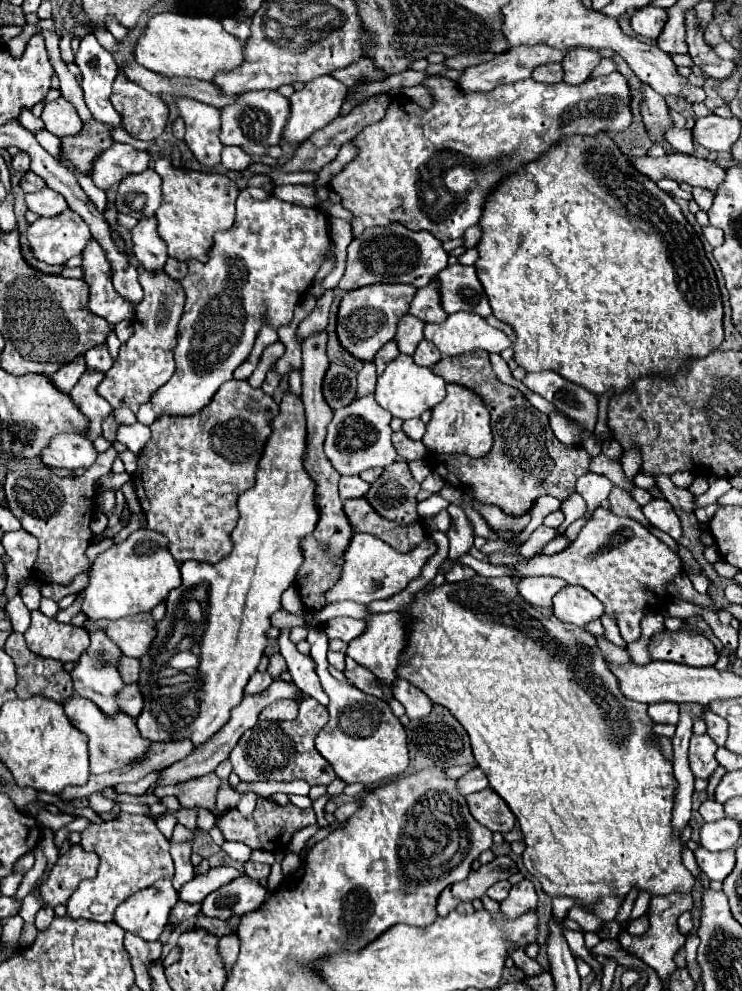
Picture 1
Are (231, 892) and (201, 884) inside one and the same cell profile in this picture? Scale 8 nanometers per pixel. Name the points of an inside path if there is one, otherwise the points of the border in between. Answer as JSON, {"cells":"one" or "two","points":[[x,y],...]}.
{"cells":"two","points":[[201,904],[208,895],[211,895],[222,885],[241,875]]}

